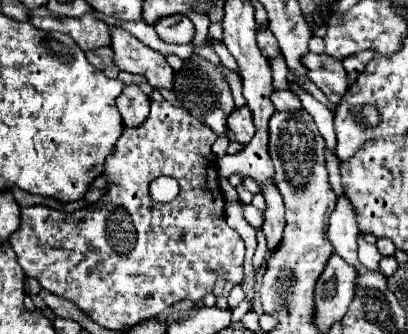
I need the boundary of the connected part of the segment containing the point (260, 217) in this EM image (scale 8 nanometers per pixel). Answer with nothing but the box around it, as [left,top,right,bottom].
[244,205,264,229]

